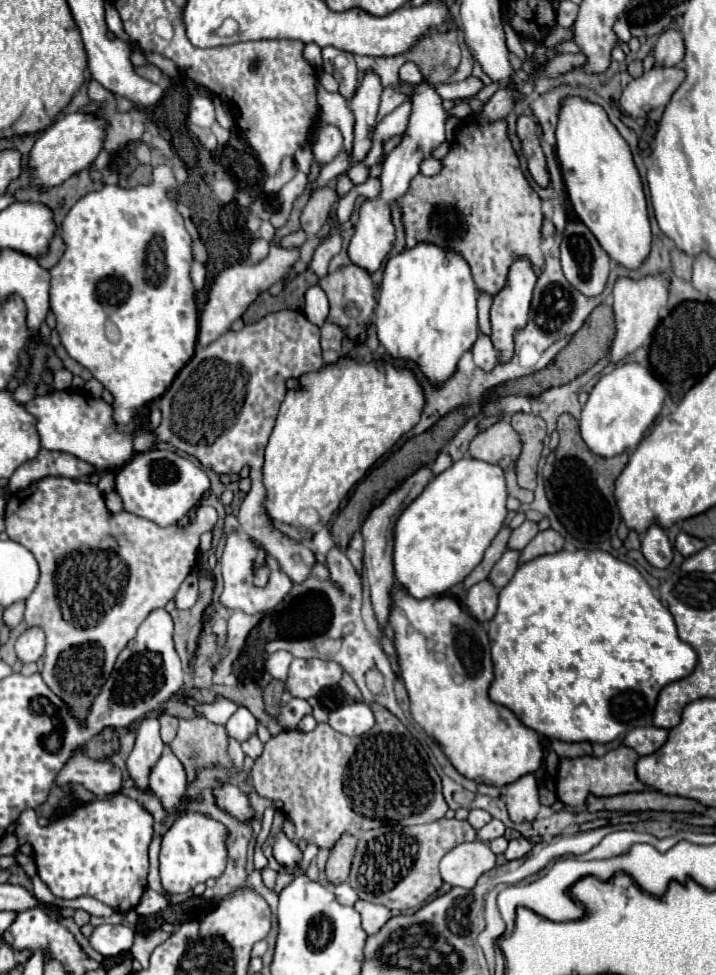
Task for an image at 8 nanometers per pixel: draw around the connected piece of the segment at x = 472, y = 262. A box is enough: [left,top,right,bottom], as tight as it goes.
[398,119,544,297]

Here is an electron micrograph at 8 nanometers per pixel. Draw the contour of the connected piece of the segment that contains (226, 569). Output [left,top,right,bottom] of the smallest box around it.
[220,531,292,615]

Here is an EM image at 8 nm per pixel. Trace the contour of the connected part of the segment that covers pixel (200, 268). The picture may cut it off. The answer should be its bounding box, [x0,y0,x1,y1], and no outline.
[192,261,206,291]

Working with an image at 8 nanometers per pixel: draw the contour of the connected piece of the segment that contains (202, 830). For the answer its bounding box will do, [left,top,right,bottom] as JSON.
[160,811,228,893]

